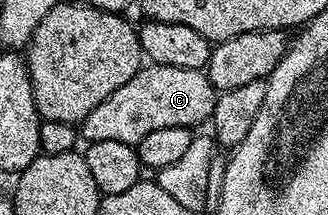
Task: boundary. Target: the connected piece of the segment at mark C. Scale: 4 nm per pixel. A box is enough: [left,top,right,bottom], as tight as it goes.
[79,64,219,146]

